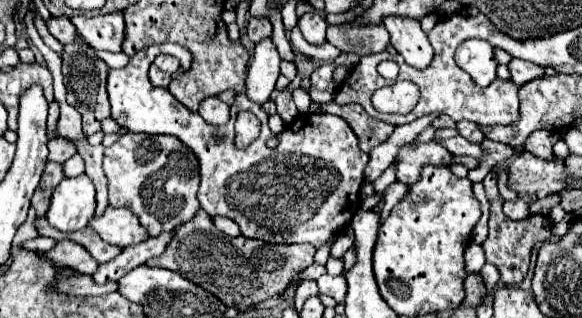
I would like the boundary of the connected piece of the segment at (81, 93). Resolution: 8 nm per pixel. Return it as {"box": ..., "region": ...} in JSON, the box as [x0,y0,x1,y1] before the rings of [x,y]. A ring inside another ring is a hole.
{"box":[62,38,110,136],"region":[[[78,38],[76,42],[64,46],[62,74],[64,74],[64,84],[66,84],[66,100],[68,100],[70,106],[74,106],[80,112],[84,134],[90,136],[94,132],[100,132],[102,120],[110,116],[108,94],[104,90],[104,78],[108,74],[108,66],[104,66],[104,62],[96,60],[94,50],[84,46],[84,40]]]}

